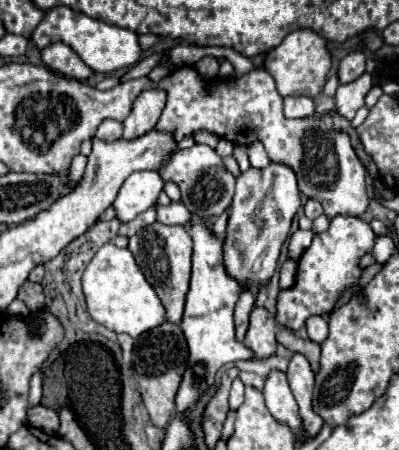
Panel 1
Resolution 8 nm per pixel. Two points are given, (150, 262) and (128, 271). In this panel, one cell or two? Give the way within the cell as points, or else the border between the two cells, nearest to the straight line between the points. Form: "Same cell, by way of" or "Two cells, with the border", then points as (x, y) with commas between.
Two cells, with the border (127, 248), (134, 254), (138, 267), (144, 272), (146, 279), (155, 287), (160, 299), (163, 300), (167, 311), (166, 322)

